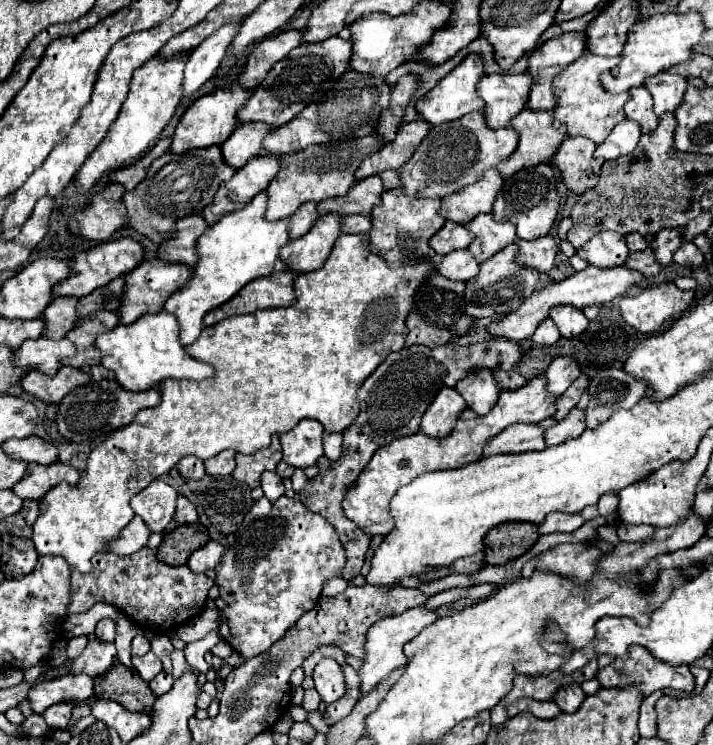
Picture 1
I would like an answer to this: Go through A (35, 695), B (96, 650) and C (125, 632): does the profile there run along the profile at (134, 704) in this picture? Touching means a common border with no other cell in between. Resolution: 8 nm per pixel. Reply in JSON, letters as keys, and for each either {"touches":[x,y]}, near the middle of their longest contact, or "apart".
{"A":{"touches":[93,687]},"B":{"touches":[106,671]},"C":{"touches":[124,664]}}

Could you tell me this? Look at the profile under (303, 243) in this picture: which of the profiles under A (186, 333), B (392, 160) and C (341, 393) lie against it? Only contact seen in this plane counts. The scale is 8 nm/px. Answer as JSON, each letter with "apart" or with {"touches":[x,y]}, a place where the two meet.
{"A":{"touches":[281,248]},"B":"apart","C":{"touches":[324,261]}}

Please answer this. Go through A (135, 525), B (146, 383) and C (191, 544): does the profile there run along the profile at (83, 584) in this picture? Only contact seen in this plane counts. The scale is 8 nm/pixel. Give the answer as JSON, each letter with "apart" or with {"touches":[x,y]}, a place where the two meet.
{"A":{"touches":[126,555]},"B":"apart","C":{"touches":[167,562]}}

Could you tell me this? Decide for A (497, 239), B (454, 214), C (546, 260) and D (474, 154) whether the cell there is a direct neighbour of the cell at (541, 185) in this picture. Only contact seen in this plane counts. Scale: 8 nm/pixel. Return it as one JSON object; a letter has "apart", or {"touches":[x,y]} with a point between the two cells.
{"A":{"touches":[507,221]},"B":{"touches":[497,196]},"C":{"touches":[533,239]},"D":"apart"}

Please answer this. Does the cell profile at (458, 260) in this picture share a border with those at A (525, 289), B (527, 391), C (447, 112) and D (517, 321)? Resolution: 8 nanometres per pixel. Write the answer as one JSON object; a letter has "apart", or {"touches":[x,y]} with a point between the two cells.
{"A":{"touches":[475,274]},"B":"apart","C":"apart","D":"apart"}

